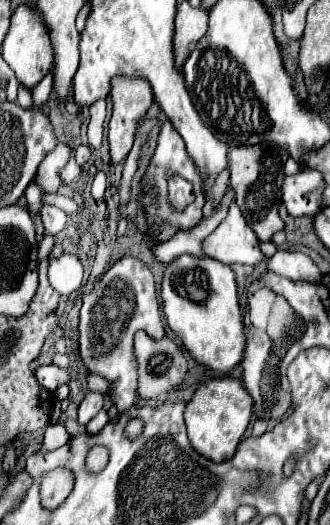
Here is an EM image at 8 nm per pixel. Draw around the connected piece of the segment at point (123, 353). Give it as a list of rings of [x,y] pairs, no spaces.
[[[124,256],[110,266],[102,280],[84,294],[80,310],[80,358],[90,374],[100,374],[110,384],[110,398],[118,412],[128,412],[136,400],[136,358],[132,352],[132,338],[138,330],[144,330],[150,338],[160,340],[166,336],[164,318],[158,302],[156,282],[150,268],[132,256]]]

